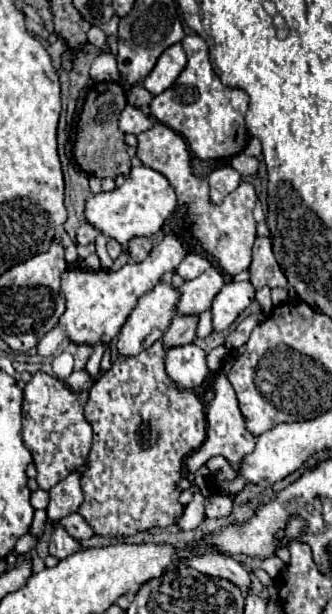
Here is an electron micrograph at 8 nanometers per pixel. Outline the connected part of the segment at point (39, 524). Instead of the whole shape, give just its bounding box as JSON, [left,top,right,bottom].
[28,510,46,538]

